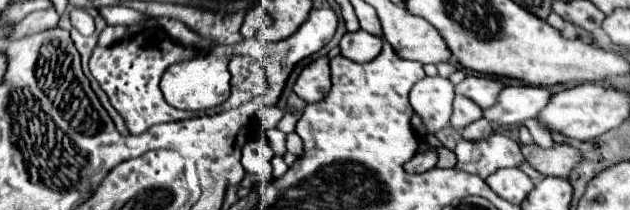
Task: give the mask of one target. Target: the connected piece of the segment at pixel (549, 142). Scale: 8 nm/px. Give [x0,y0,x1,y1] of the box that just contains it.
[525,118,553,148]

